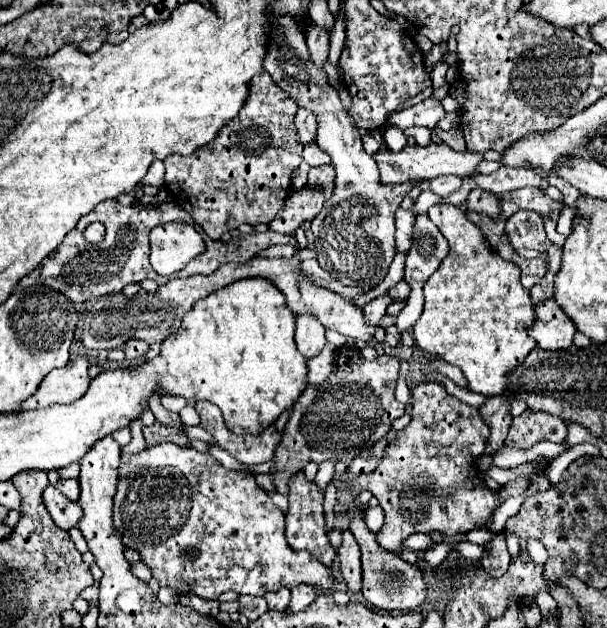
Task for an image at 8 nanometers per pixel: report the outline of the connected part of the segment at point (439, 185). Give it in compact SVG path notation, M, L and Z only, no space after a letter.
M449 175L449 177L437 177L437 179L433 179L433 183L431 183L429 189L431 189L433 193L437 193L439 197L449 197L449 195L455 193L461 185L463 185L463 181L461 181L459 177Z

